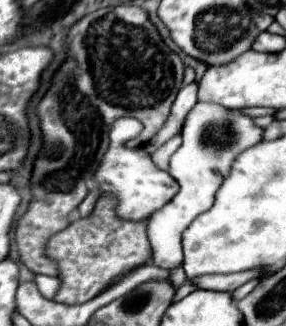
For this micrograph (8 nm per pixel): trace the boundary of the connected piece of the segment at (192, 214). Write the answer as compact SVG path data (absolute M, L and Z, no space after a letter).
M197 102L197 106L187 114L185 126L181 130L183 144L169 160L169 170L167 170L181 188L168 206L163 206L147 220L147 238L153 248L155 266L175 268L183 262L183 248L181 248L183 232L199 214L203 214L213 206L215 192L219 190L225 174L229 174L235 156L259 144L261 132L263 130L257 128L249 116L243 116L239 112L209 102Z

